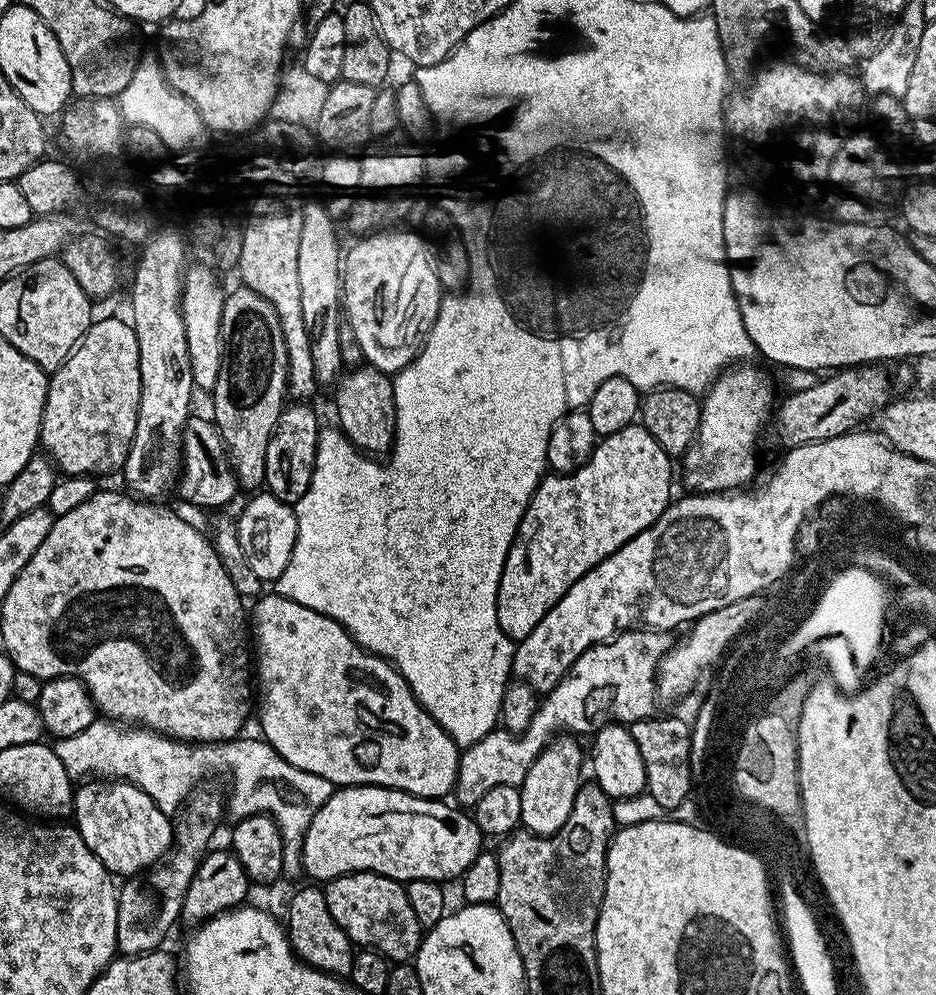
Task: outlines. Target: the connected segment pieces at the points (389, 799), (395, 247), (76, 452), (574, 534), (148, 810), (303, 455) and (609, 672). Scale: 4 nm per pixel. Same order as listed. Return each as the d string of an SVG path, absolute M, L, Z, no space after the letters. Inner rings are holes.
M377 784L340 786L328 801L321 803L314 814L314 822L304 832L300 851L303 875L313 876L313 881L327 882L344 876L347 872L376 872L391 880L455 881L463 877L474 858L485 847L486 837L475 819L467 811L440 798L415 796L393 788L379 788Z
M392 226L364 234L352 249L342 256L342 312L354 328L357 338L355 347L365 356L367 363L379 372L401 372L420 353L420 345L438 318L442 289L438 274L432 269L425 237L416 232L407 232L404 226Z
M97 319L64 365L51 373L39 447L65 477L119 473L134 438L139 401L138 338L131 323Z
M633 422L616 433L610 433L609 436L603 437L590 454L590 458L578 470L563 474L545 475L544 479L540 481L540 485L534 490L534 494L522 514L520 529L517 530L514 542L506 554L502 578L498 582L498 594L496 595L498 626L513 642L525 640L530 634L530 630L534 630L534 626L538 626L538 622L542 622L542 618L546 618L546 614L568 593L570 586L574 586L574 582L578 582L578 578L582 578L582 574L586 574L591 568L602 563L610 554L617 552L623 544L630 542L630 538L642 534L642 530L650 527L668 509L669 503L673 499L672 464L673 461L664 453L662 446L658 446L658 442L654 442L654 438L650 438L650 434L644 429L644 425Z
M96 778L81 783L75 789L72 806L74 826L82 834L82 842L117 877L131 878L160 863L174 846L174 824L169 813L163 812L137 784L119 778Z
M296 402L285 407L278 418L278 426L270 438L270 446L266 446L266 474L264 475L264 488L271 496L278 498L283 504L296 505L306 494L310 486L310 478L316 469L316 447L322 431L322 424L316 421L316 412L304 402Z
M664 630L636 631L621 631L611 640L587 648L554 690L541 699L540 707L526 730L515 733L497 726L478 742L463 749L456 773L455 803L461 809L472 810L478 798L482 798L486 790L494 790L494 786L519 788L545 746L561 734L592 734L613 722L631 726L635 720L649 719L658 705L656 669L674 640Z

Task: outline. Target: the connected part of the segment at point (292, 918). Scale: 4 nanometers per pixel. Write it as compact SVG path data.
M312 887L316 888L298 889L288 900L286 931L288 941L292 944L292 951L305 964L320 972L326 972L329 976L351 977L357 949L346 934L346 930L342 930L342 926L338 926L338 922L334 922L334 914L330 914L330 906L326 906L323 887Z

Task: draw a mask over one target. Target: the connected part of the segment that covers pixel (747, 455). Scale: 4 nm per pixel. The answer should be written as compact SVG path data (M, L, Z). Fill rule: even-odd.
M744 362L725 368L703 393L696 442L682 457L684 484L689 493L728 494L751 485L757 479L756 439L763 428L765 431L778 395L772 389L771 378L762 369L752 366Z

